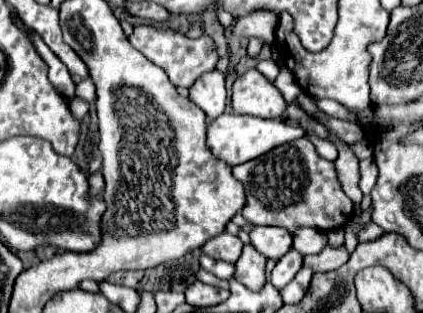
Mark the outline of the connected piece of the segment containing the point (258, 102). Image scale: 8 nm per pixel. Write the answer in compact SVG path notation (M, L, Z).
M256 68L238 76L232 86L232 108L236 114L260 118L278 118L284 112L286 100L280 90L268 82Z

